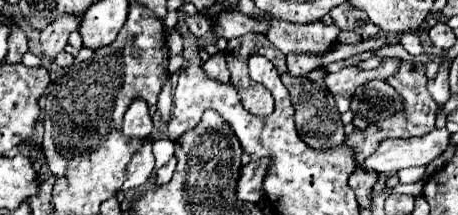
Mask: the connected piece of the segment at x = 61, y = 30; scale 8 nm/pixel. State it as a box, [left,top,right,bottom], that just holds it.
[39,17,81,63]

